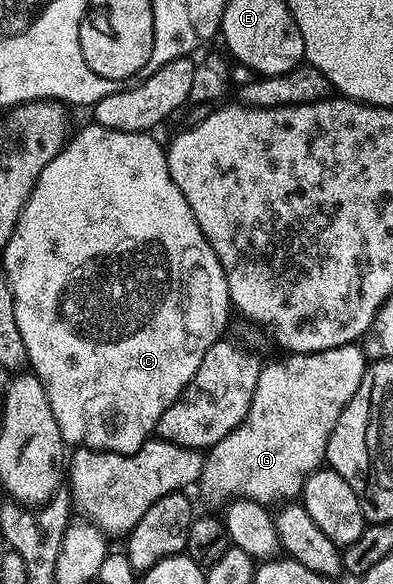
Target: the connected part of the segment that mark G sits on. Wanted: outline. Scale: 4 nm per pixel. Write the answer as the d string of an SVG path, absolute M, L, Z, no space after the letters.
M355 343L321 352L297 352L283 358L285 360L265 363L261 367L258 386L254 386L254 398L246 418L237 428L230 430L226 438L207 449L198 489L212 504L223 505L233 498L256 500L265 506L272 506L275 500L295 501L303 493L308 475L325 463L330 434L364 377L364 349Z

